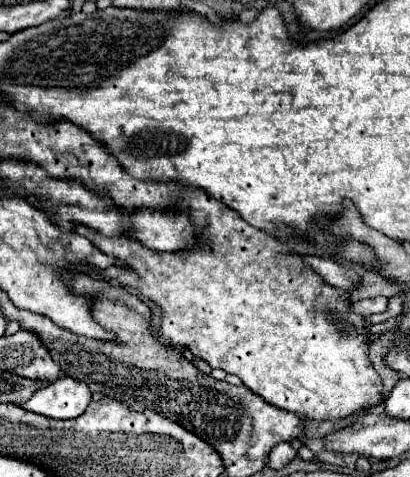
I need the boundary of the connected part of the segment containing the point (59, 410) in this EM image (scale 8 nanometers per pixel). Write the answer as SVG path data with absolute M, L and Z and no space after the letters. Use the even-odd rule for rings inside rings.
M60 377L48 387L36 391L32 399L24 403L24 409L50 419L74 419L86 411L90 401L92 391L88 385L72 377Z

